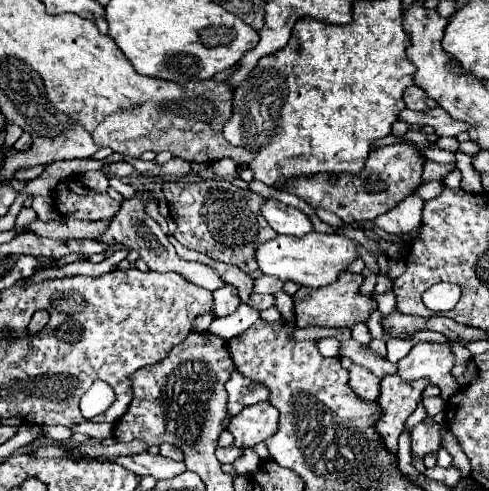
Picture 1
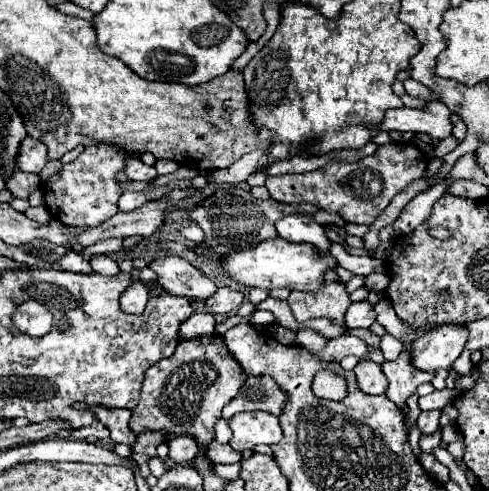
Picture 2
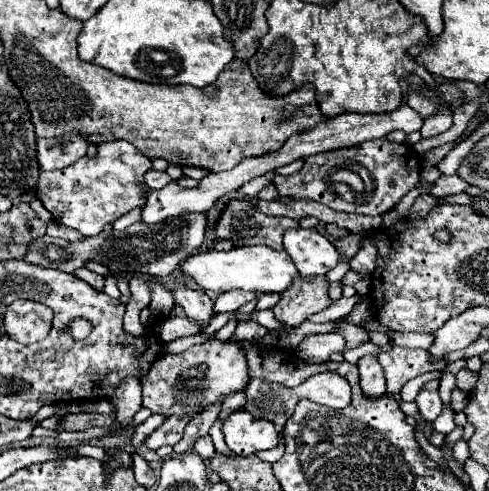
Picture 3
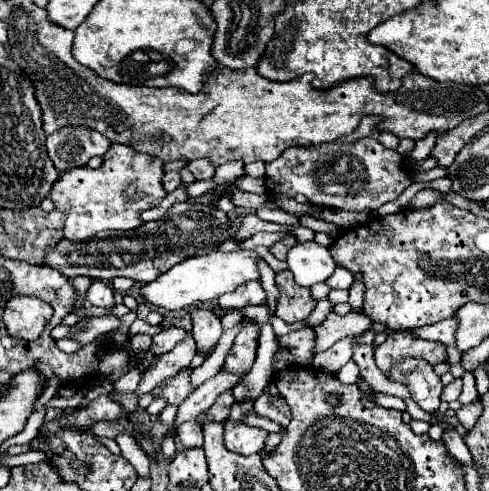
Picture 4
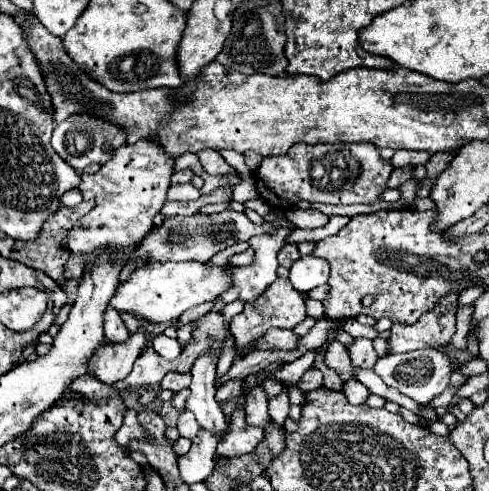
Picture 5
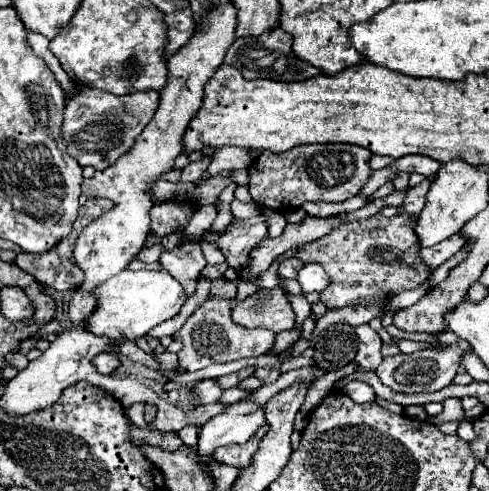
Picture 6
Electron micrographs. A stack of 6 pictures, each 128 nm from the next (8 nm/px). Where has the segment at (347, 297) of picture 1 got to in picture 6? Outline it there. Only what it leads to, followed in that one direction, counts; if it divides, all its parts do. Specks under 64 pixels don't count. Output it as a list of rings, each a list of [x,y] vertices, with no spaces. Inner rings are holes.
[[[278,286],[272,290],[258,290],[232,310],[234,324],[242,328],[268,328],[274,332],[296,326],[296,314],[290,306],[288,294]]]

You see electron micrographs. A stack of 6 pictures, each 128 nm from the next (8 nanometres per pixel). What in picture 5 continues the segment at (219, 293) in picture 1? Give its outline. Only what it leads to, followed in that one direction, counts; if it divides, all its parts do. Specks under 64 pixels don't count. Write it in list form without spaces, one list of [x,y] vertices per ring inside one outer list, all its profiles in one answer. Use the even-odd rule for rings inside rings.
[[[278,228],[268,234],[252,236],[252,240],[248,240],[248,244],[256,252],[256,262],[254,266],[236,266],[236,280],[232,288],[224,292],[224,296],[220,296],[224,304],[230,304],[234,300],[252,304],[276,280],[276,254],[284,246],[284,240],[290,232],[290,228]]]

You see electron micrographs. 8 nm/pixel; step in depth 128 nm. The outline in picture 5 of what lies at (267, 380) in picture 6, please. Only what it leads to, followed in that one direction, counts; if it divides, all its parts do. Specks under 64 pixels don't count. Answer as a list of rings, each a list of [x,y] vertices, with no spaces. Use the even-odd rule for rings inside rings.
[[[254,386],[248,394],[246,394],[246,422],[250,426],[260,426],[266,428],[266,424],[272,420],[268,414],[268,398],[264,394],[264,390],[260,386]]]

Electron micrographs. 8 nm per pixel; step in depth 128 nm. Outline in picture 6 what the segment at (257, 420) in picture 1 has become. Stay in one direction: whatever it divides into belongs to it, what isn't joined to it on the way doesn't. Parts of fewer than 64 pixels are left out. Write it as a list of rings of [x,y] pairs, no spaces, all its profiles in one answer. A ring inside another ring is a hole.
[[[264,424],[264,426],[258,428],[258,432],[254,432],[254,434],[250,436],[248,442],[244,442],[244,444],[230,444],[230,446],[220,446],[220,448],[216,448],[214,458],[216,458],[218,462],[222,462],[222,464],[236,466],[236,468],[244,468],[244,466],[250,462],[252,452],[256,452],[258,442],[262,440],[262,436],[264,436],[266,432],[268,432],[268,426]]]

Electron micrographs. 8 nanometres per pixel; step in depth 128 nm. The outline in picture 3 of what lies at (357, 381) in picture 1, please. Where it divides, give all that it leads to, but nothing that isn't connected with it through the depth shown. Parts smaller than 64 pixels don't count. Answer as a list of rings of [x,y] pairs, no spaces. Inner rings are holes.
[[[364,356],[358,360],[360,370],[360,388],[368,396],[384,396],[386,394],[386,378],[384,370],[376,356]]]

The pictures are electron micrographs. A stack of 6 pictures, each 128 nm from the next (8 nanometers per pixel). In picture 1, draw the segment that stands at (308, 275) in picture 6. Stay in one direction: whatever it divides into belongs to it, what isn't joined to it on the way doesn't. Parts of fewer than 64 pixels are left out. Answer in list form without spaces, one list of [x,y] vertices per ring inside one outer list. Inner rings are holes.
[[[264,198],[260,214],[278,234],[304,236],[304,234],[312,232],[312,224],[302,210],[286,206],[274,198]]]

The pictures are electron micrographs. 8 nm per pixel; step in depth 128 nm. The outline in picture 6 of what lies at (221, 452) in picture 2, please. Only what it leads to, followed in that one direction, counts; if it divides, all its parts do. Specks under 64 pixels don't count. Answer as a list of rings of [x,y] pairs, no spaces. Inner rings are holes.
[[[190,424],[190,426],[184,426],[180,432],[178,432],[178,438],[188,444],[188,446],[196,446],[198,442],[198,426]]]

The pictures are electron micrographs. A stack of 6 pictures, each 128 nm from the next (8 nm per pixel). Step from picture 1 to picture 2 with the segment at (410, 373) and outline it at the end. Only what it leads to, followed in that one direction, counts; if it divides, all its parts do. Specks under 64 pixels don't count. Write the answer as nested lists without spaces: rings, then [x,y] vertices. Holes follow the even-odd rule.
[[[440,326],[428,336],[422,336],[410,346],[412,366],[422,372],[450,368],[466,344],[466,334],[464,328]]]

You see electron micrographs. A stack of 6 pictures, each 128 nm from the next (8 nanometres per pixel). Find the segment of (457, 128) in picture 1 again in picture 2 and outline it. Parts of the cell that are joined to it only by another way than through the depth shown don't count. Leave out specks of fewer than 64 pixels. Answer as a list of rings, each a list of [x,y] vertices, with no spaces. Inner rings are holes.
[[[428,102],[424,108],[396,108],[388,110],[382,130],[398,130],[398,132],[424,132],[434,140],[442,140],[452,134],[452,112],[440,102]]]

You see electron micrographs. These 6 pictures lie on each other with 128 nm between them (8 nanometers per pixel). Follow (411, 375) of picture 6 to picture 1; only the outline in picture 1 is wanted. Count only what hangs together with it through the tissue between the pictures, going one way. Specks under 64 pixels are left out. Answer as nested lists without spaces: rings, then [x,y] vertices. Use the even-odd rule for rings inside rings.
[[[426,418],[410,432],[410,452],[414,458],[424,458],[428,454],[436,454],[442,448],[442,436],[438,424],[432,418]]]

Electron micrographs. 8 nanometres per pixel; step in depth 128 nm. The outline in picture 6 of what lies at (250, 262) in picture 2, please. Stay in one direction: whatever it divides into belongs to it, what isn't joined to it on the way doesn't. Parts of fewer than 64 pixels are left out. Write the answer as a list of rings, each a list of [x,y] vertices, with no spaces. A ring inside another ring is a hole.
[[[166,268],[160,270],[124,270],[112,276],[96,290],[98,308],[92,316],[88,316],[88,328],[98,336],[110,336],[110,340],[130,338],[136,340],[138,336],[146,336],[154,326],[160,322],[176,316],[188,296],[184,294],[184,286],[168,274]]]

